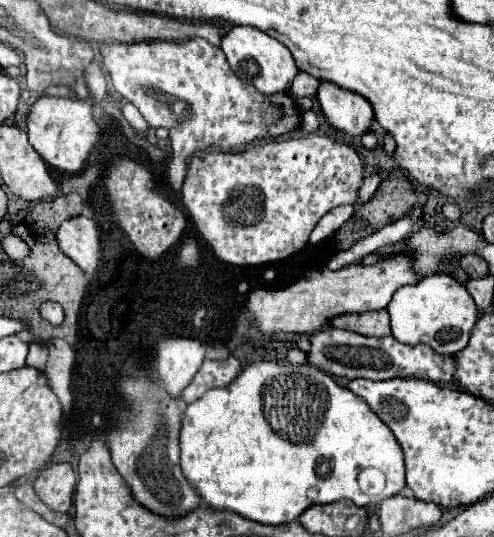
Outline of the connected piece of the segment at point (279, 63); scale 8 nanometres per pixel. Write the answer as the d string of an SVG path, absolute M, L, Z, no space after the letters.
M231 27L231 31L223 37L221 49L227 57L227 63L235 71L237 77L243 77L243 81L251 81L251 85L261 91L263 95L275 95L275 93L287 93L295 75L299 73L295 59L291 57L291 51L281 45L279 41L267 37L267 33L251 27Z

